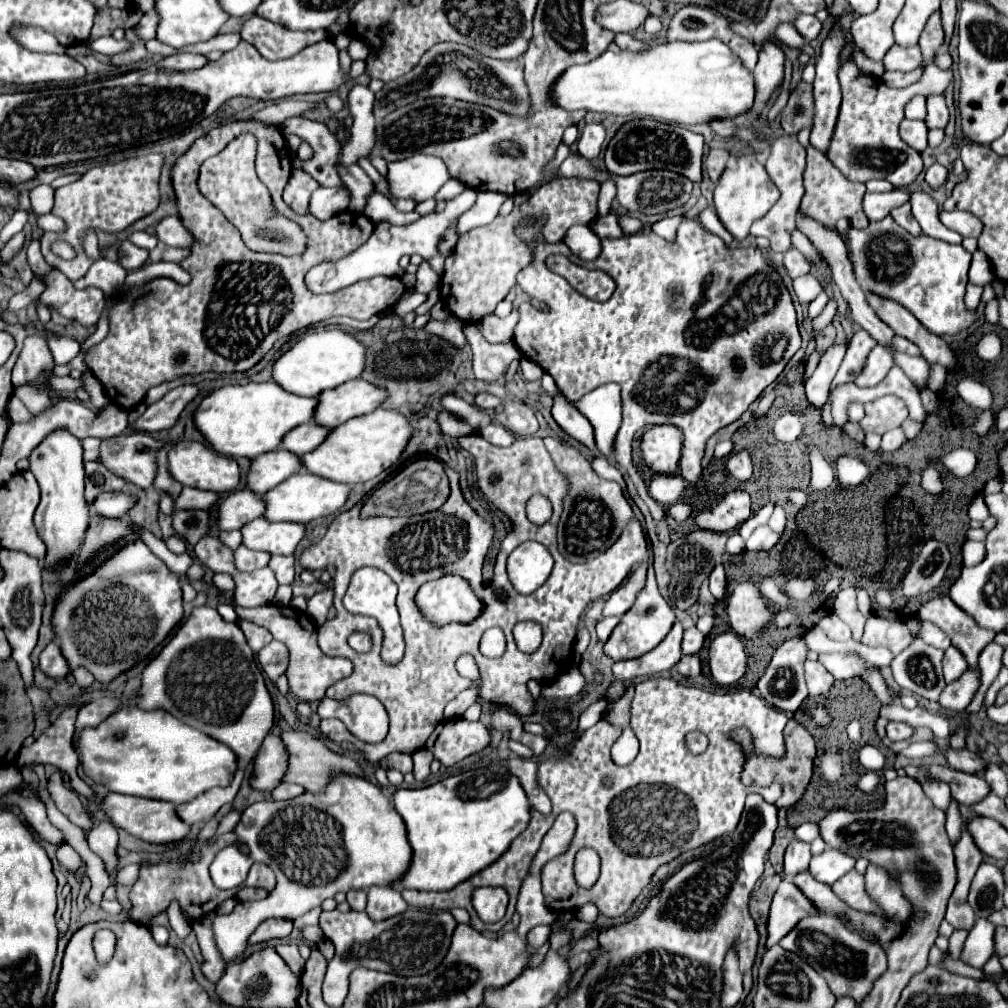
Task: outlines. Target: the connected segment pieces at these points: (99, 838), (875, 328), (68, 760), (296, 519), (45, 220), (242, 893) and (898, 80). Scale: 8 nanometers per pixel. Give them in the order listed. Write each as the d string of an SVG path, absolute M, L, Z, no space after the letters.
M102 821L96 829L90 831L88 835L88 845L90 849L104 861L106 871L110 877L116 873L118 857L116 857L116 845L118 845L118 829L110 821Z
M798 211L796 213L796 229L798 231L802 231L812 243L814 243L814 247L818 249L818 253L826 259L826 263L830 265L830 269L832 269L832 281L838 285L838 289L840 289L840 293L842 293L842 297L846 299L846 303L848 303L848 307L850 307L850 311L852 311L852 319L858 323L858 325L862 325L862 329L866 329L878 343L888 343L890 339L892 339L892 329L888 327L888 325L884 325L878 317L876 317L876 313L872 311L872 307L868 305L868 301L866 301L866 293L862 291L862 287L856 283L856 279L854 279L854 273L852 273L852 265L850 265L850 259L848 259L848 251L846 251L846 245L844 245L844 241L832 231L832 229L828 229L828 227L824 227L822 223L818 223L818 221L812 221L812 217L808 217L808 215L804 215L802 211Z
M66 707L60 713L60 717L30 747L20 749L16 765L24 767L34 761L44 763L44 765L54 765L62 772L67 772L72 779L72 789L76 789L78 793L88 797L88 795L92 795L92 791L82 779L78 779L79 757L72 745L76 713L78 713L76 707Z
M296 473L292 477L288 477L284 483L276 485L274 489L266 491L264 495L260 495L260 499L264 501L264 519L268 521L292 521L292 523L308 523L312 519L318 517L326 517L334 511L338 511L346 497L348 497L350 487L348 485L340 485L340 483L332 483L328 479L310 475L310 473Z
M52 213L40 215L40 217L38 217L38 225L40 225L40 229L44 229L44 231L54 231L54 233L64 233L64 229L66 229L64 221L62 221L60 217L52 215Z
M240 887L240 891L236 893L238 901L250 901L250 899L264 899L268 897L270 891L260 889L260 887Z
M916 69L916 71L910 71L910 73L900 73L900 71L886 71L882 75L882 81L888 85L888 87L908 87L908 83L914 83L920 79L920 73L922 69Z

